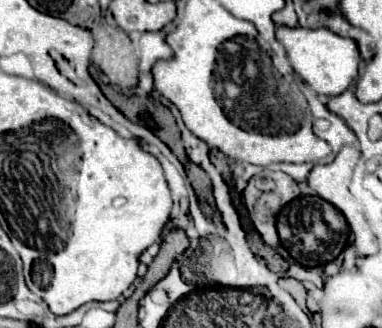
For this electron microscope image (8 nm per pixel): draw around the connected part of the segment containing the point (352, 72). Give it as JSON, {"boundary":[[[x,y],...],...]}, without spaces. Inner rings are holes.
{"boundary":[[[278,26],[278,42],[286,48],[288,60],[292,64],[292,68],[296,70],[296,74],[300,78],[304,78],[314,92],[322,94],[322,96],[336,96],[342,94],[352,80],[358,76],[358,64],[360,64],[360,52],[358,46],[354,44],[354,40],[350,38],[342,38],[326,28],[318,28],[318,30],[308,30],[308,28],[286,28],[286,26]]]}

